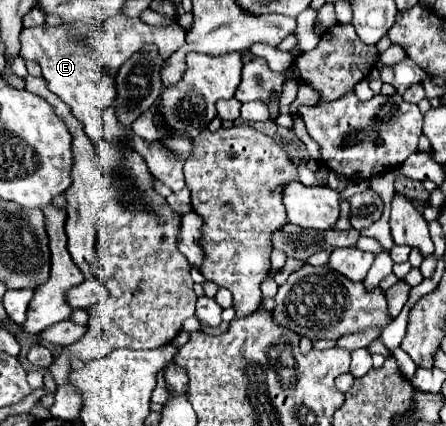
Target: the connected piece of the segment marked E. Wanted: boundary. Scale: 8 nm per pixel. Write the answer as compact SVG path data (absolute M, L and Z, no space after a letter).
M111 17L105 19L99 25L99 31L95 35L83 37L83 39L73 39L69 35L69 27L31 27L31 29L23 29L19 35L21 41L21 57L25 61L37 61L43 69L43 77L47 81L49 91L53 91L57 97L61 97L69 107L71 113L83 123L85 133L91 137L91 141L99 143L101 141L101 111L105 105L105 79L109 79L111 83L115 83L115 71L117 67L121 67L121 63L125 63L129 59L129 55L133 55L135 51L139 51L145 43L153 43L159 47L161 57L167 59L169 55L173 55L183 43L185 43L185 31L181 27L149 27L147 23L143 23L141 19L129 19L129 17Z

